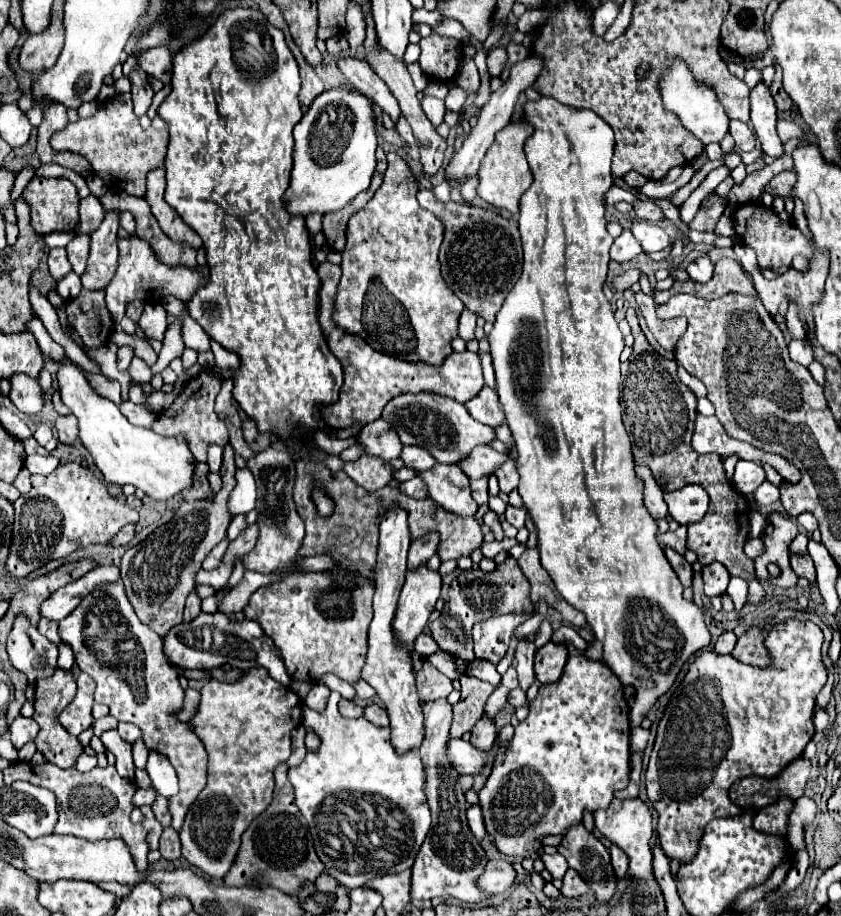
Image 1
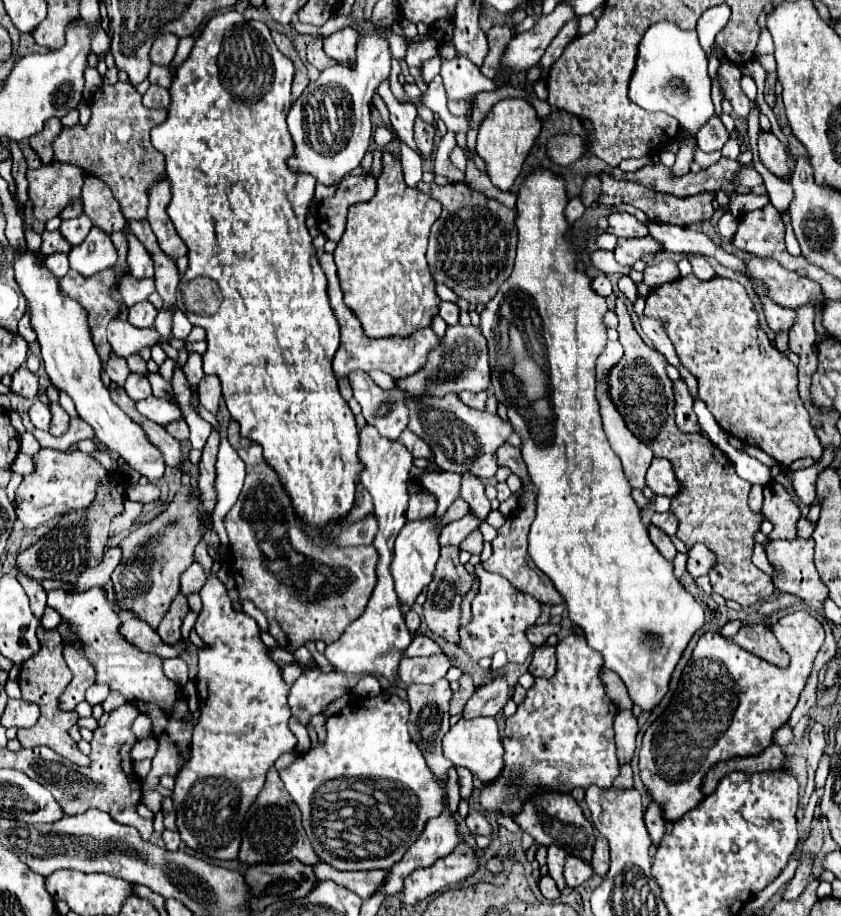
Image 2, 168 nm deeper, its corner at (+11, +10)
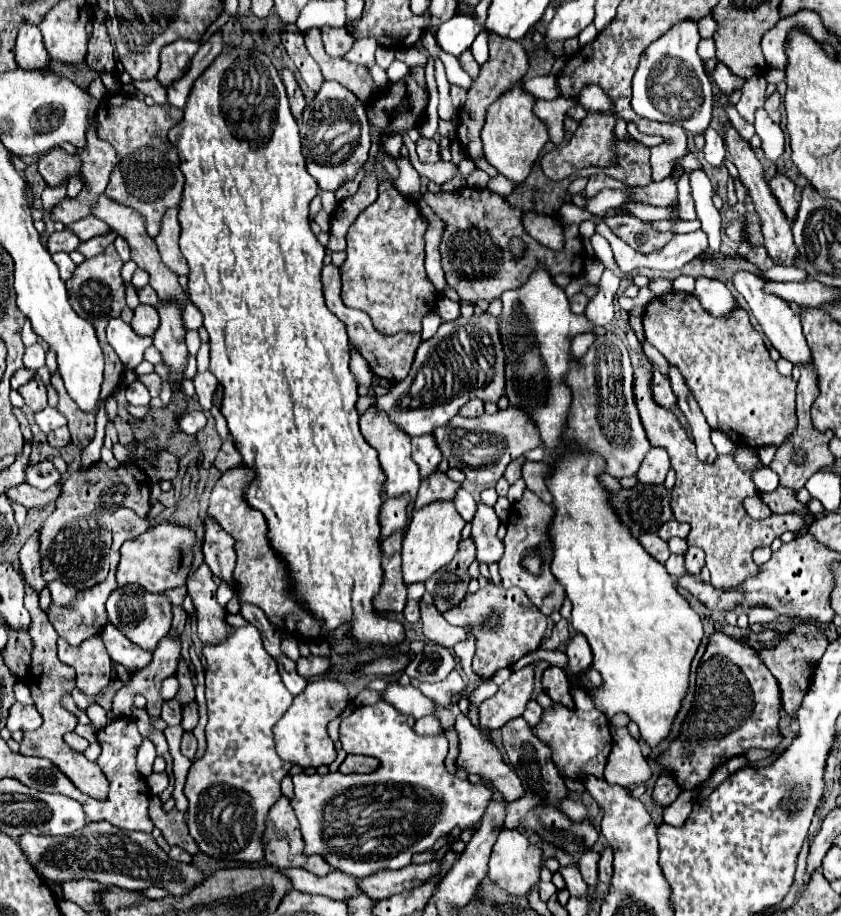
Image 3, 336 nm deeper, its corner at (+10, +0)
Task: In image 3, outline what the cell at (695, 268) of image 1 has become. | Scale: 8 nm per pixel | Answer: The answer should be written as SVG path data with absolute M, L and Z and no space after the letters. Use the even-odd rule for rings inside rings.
M699 276L697 278L697 286L693 290L693 294L699 298L701 306L715 314L715 316L725 316L727 312L731 312L737 304L733 294L727 290L727 286L717 280L717 278L707 278L707 276Z

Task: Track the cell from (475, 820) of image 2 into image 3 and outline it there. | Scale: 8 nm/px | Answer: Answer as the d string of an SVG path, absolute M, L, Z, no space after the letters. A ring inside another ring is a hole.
M501 828L489 860L489 878L509 894L523 896L539 880L541 850L531 846L523 832Z

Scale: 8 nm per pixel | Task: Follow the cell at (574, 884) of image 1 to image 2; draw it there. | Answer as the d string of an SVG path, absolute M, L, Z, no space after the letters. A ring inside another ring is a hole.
M568 856L566 860L566 866L564 866L564 878L568 882L570 888L576 888L580 886L582 882L586 882L590 876L592 876L592 866L586 864L586 862L580 862L580 858L574 858L574 856Z

